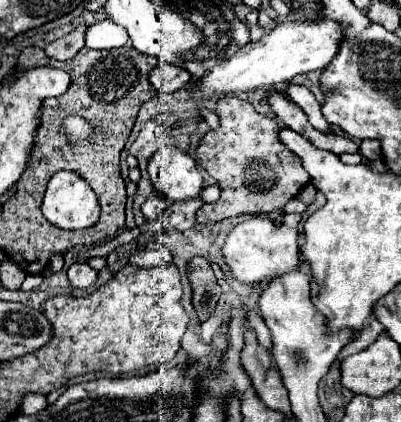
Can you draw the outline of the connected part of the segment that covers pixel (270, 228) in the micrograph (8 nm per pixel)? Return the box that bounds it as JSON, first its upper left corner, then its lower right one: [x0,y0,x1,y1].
[223,215,301,283]

